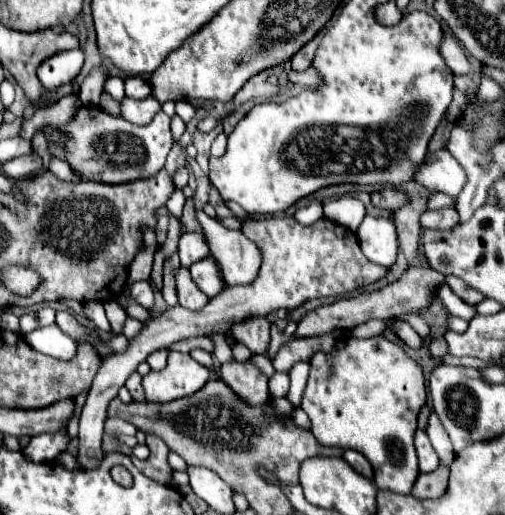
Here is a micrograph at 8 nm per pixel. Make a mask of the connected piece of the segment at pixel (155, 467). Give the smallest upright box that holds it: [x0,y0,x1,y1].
[130,435,172,485]

